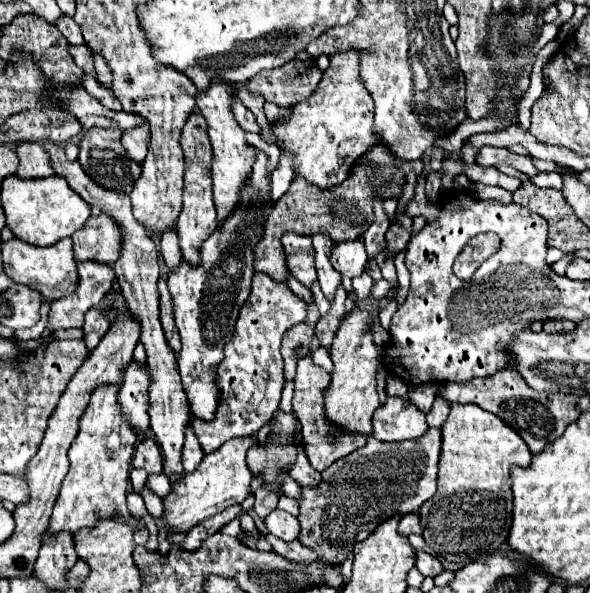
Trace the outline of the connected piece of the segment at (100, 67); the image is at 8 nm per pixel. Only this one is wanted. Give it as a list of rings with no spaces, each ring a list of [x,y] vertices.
[[[92,52],[94,56],[94,68],[96,68],[96,80],[100,86],[104,88],[112,88],[112,70],[108,70],[108,64],[104,62],[104,58],[96,52]]]

